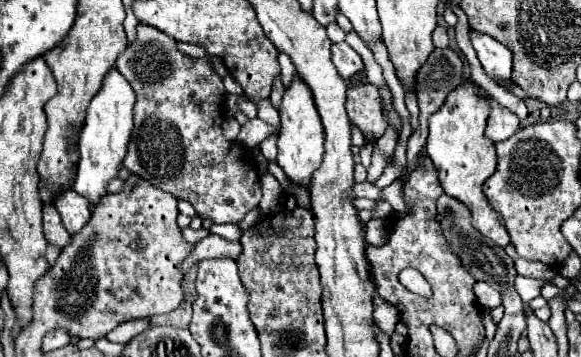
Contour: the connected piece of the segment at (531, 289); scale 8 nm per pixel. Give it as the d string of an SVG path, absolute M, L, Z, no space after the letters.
M519 280L519 282L515 282L515 290L523 298L523 302L531 302L533 298L541 296L543 286L545 286L545 280Z

